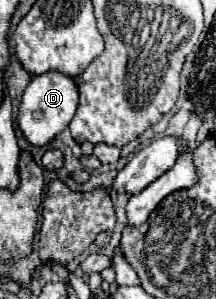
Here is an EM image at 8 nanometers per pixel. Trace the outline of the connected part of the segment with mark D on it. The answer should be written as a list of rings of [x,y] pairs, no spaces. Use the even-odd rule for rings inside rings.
[[[43,73],[37,75],[25,89],[23,101],[19,105],[17,125],[23,131],[23,137],[33,147],[43,147],[51,143],[71,121],[77,109],[77,85],[71,77],[63,73]]]

